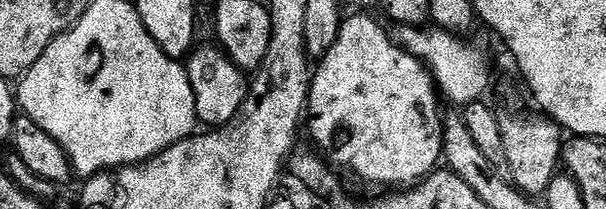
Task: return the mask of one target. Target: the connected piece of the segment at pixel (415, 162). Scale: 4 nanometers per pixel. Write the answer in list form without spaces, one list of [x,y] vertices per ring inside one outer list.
[[[353,17],[344,20],[341,31],[337,35],[337,43],[329,47],[326,56],[321,59],[313,71],[311,78],[311,91],[307,95],[307,112],[305,114],[305,129],[311,132],[311,137],[315,140],[314,148],[318,150],[328,166],[336,170],[348,169],[351,173],[356,173],[363,181],[368,181],[371,185],[401,185],[397,187],[414,187],[430,173],[436,172],[438,163],[443,157],[443,127],[445,124],[444,114],[439,114],[440,94],[437,92],[436,83],[431,76],[427,66],[408,53],[403,45],[391,42],[391,37],[374,21],[371,17]]]

